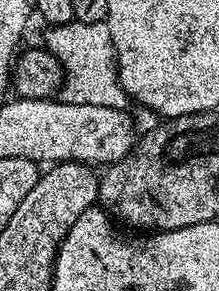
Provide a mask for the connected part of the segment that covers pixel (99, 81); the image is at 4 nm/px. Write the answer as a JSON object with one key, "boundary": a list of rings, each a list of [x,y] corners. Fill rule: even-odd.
{"boundary":[[[75,19],[63,25],[53,24],[45,35],[43,44],[58,59],[64,69],[64,83],[58,90],[61,101],[75,105],[97,105],[127,110],[130,105],[128,92],[116,75],[116,52],[110,39],[107,20],[98,23],[82,23]]]}

